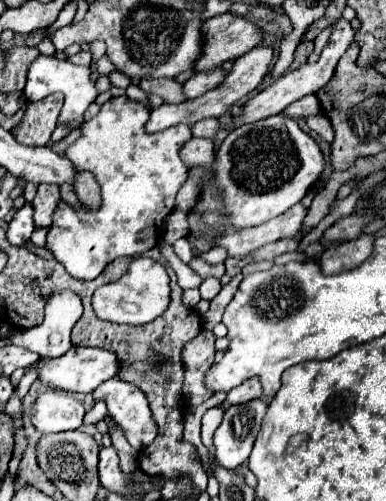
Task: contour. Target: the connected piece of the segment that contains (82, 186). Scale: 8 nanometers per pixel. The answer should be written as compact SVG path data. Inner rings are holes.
M80 171L80 173L78 173L76 183L74 183L74 191L76 191L76 195L80 197L80 201L88 203L90 207L96 207L96 203L100 201L100 199L98 199L100 195L96 195L98 185L96 185L96 181L92 179L92 175L88 175L86 171Z

